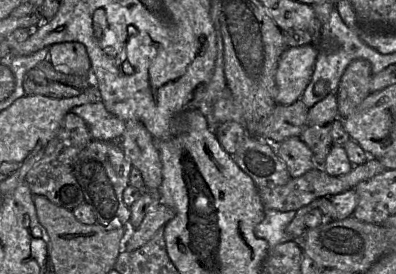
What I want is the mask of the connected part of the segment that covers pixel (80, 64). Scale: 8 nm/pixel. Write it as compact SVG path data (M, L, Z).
M67 41L49 47L49 60L62 73L91 76L91 62L83 43Z

